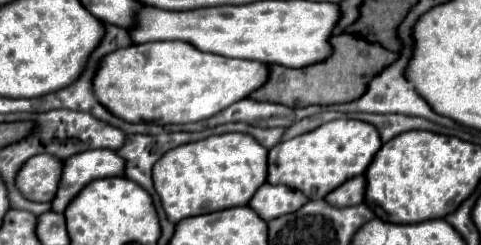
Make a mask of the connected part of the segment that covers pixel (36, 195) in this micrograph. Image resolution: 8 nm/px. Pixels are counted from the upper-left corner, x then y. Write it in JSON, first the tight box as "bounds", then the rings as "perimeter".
{"bounds":[16,157,62,203],"perimeter":[[[30,157],[30,161],[26,161],[26,165],[22,165],[22,169],[16,173],[16,187],[30,201],[50,203],[58,189],[60,173],[62,161],[56,157]]]}

